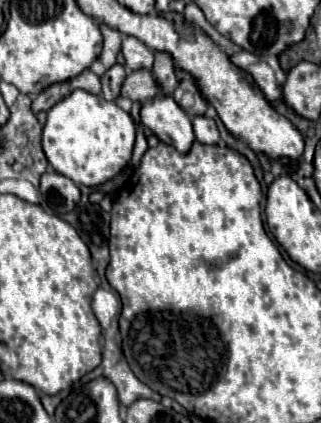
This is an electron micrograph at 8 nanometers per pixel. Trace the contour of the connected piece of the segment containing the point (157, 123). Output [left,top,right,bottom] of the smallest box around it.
[141,97,195,155]

